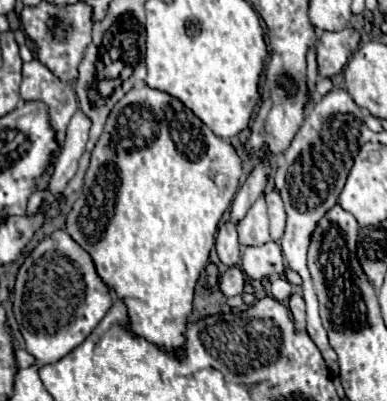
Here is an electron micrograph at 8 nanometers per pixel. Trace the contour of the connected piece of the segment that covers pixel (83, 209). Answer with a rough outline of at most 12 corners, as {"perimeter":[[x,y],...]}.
{"perimeter":[[181,101],[109,113],[65,231],[185,357],[241,159]]}

